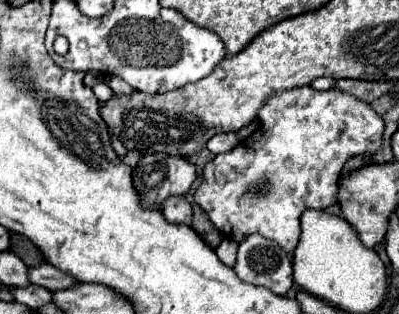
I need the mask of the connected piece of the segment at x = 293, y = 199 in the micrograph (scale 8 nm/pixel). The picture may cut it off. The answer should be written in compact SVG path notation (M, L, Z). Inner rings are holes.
M309 86L295 88L295 90L285 90L285 92L277 92L277 94L269 96L267 102L263 104L263 108L259 110L259 118L261 118L261 126L247 140L243 140L241 144L237 144L233 150L229 150L225 154L217 154L211 162L205 164L205 168L203 168L203 182L201 182L199 190L195 192L195 202L201 204L201 208L209 214L211 222L227 238L231 238L235 242L243 242L251 234L261 234L261 236L265 236L269 240L275 240L287 252L287 256L293 258L293 250L297 248L297 242L299 242L299 218L301 218L301 214L307 208L327 208L327 206L337 204L337 182L339 182L343 164L347 162L347 158L351 158L355 154L373 154L373 152L377 152L381 148L381 142L383 142L383 120L369 104L365 104L365 102L361 102L357 98L351 98L349 94L341 94L339 90L317 92L317 90L309 88Z

